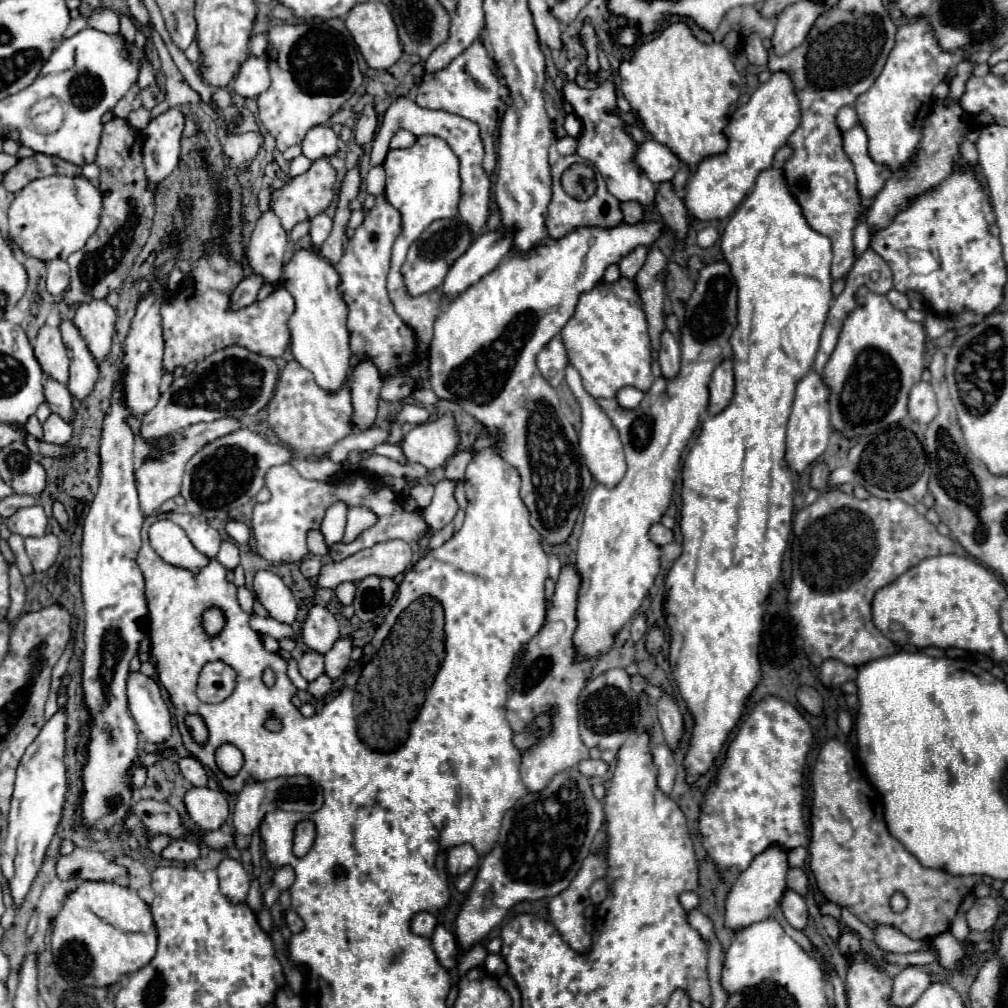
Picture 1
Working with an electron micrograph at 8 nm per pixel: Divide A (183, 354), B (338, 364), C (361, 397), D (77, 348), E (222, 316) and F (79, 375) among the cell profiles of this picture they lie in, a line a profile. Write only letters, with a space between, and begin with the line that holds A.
A E
B
C
D F

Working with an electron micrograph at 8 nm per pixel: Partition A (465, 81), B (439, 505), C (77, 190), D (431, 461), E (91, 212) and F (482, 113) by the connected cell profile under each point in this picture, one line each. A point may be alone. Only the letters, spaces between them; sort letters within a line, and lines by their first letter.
A F
B
C E
D

